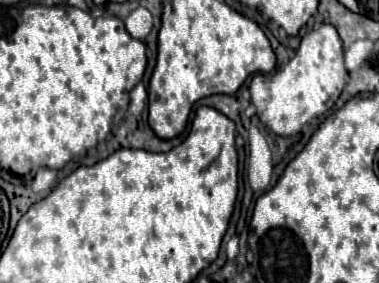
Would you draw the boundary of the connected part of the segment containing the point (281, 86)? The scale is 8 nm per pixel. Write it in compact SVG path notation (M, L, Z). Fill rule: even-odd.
M323 23L319 29L307 31L297 47L293 59L273 73L255 73L249 91L251 103L257 107L257 115L261 123L265 123L275 135L295 135L301 127L331 109L341 95L347 69L343 63L343 43L339 41L339 33L333 25Z

